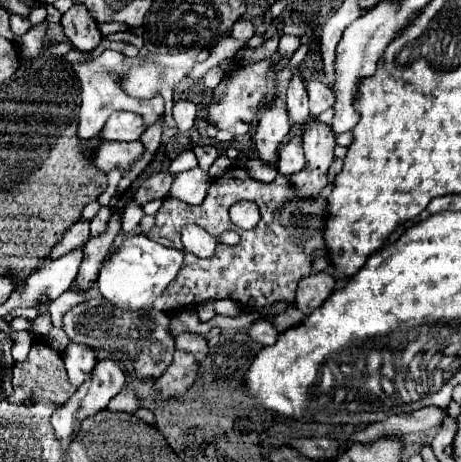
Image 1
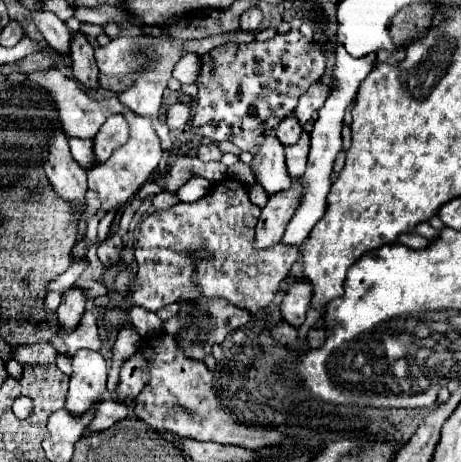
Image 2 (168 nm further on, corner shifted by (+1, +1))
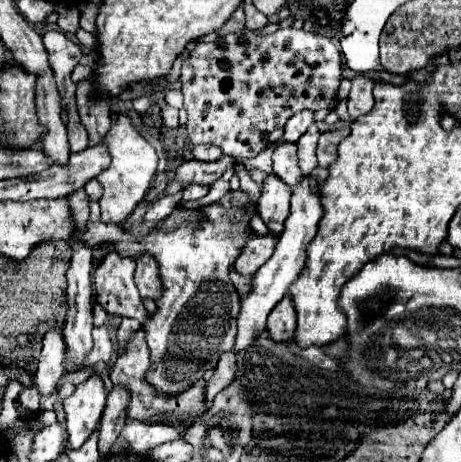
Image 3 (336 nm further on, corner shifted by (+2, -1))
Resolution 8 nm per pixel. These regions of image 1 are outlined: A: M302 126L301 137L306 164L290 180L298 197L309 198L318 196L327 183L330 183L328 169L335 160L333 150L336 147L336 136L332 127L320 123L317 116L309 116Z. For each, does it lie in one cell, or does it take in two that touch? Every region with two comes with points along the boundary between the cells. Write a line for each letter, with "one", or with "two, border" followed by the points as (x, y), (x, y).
A: one

